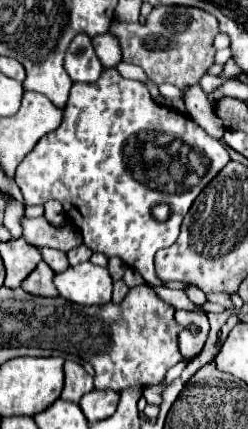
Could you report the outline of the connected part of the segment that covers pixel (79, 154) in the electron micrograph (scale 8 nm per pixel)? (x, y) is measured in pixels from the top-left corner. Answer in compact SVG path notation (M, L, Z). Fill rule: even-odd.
M104 69L104 73L114 73L114 79L112 75L102 75L92 85L72 85L60 127L46 133L32 153L20 161L16 183L24 203L60 201L70 223L82 233L86 247L104 253L106 257L120 257L128 267L136 269L148 285L160 285L154 271L156 251L170 247L176 241L182 217L200 191L230 161L230 155L222 141L204 133L188 115L178 113L172 107L156 105L146 87L140 87L140 81L126 79L120 83L118 71ZM142 133L164 133L190 147L198 147L210 161L206 175L200 177L194 189L184 193L162 193L146 187L132 173L132 155L134 151L138 153L140 143L144 143L140 139ZM160 203L170 205L170 217L164 223L156 221L152 215L152 209Z

